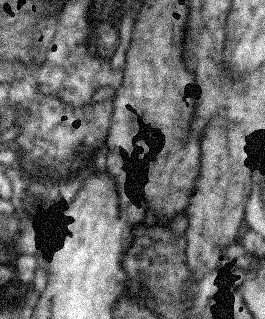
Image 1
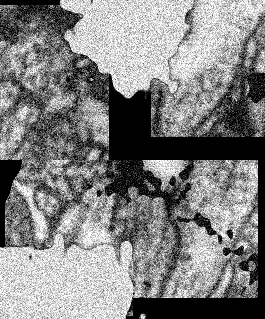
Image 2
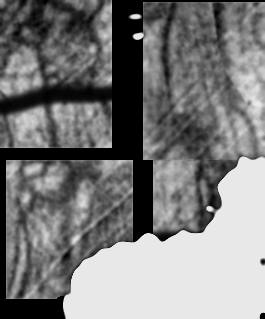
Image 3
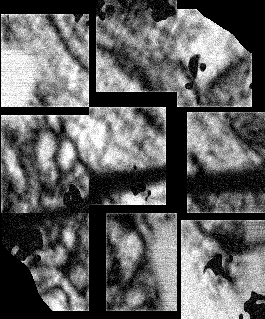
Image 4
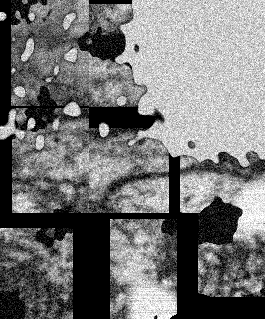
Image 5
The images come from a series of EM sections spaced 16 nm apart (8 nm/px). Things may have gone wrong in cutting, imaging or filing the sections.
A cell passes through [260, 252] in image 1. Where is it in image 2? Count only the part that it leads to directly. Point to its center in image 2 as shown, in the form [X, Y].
[48, 203]

